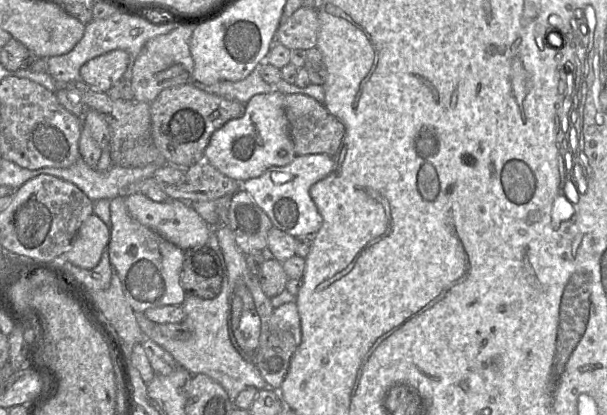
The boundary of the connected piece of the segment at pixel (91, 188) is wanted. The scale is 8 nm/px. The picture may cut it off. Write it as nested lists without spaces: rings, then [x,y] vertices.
[[[80,157],[75,163],[73,163],[71,166],[66,168],[54,168],[49,167],[44,170],[39,170],[39,174],[34,175],[34,177],[41,175],[41,174],[49,174],[52,176],[55,176],[57,178],[60,178],[65,181],[69,181],[73,184],[75,184],[80,190],[82,190],[90,200],[97,201],[99,199],[113,199],[117,196],[119,196],[119,192],[121,189],[126,188],[128,185],[138,182],[141,180],[145,180],[146,178],[153,177],[154,172],[161,166],[158,166],[156,164],[148,164],[143,167],[122,167],[118,165],[112,165],[107,170],[99,170],[97,168],[92,168],[89,165],[87,165],[83,159]]]

